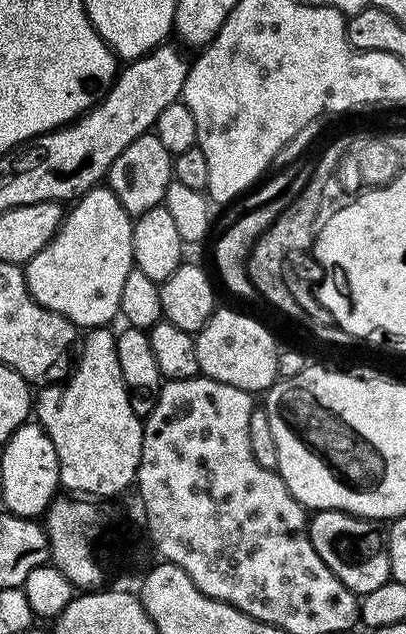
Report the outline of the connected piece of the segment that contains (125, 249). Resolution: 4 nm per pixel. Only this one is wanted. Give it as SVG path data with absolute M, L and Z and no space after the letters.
M107 185L79 196L72 207L75 208L64 214L55 238L25 265L28 293L46 310L63 315L76 328L107 327L120 314L125 279L135 267L133 219Z

